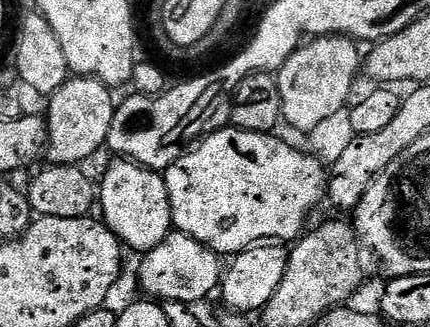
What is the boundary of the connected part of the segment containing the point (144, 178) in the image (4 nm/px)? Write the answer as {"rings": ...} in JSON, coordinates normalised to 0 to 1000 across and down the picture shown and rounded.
{"rings":[[[288,483],[270,495],[247,520],[244,554],[230,563],[230,636],[244,645],[242,682],[284,749],[302,746],[321,777],[335,777],[377,746],[407,697],[384,541],[372,523],[330,514]]]}

